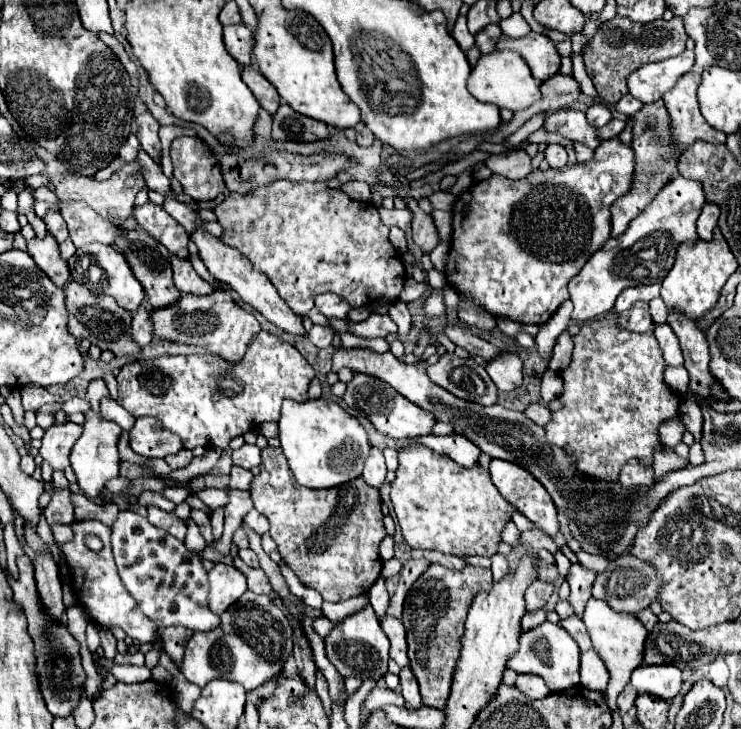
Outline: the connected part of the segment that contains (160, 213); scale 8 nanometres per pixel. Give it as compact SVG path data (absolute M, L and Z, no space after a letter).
M147 201L145 205L133 209L133 217L139 223L139 227L143 227L155 241L165 245L171 255L177 255L181 259L189 257L187 231L161 205Z

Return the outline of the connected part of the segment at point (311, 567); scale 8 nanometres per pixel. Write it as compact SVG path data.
M267 447L261 451L261 473L253 477L249 493L253 499L253 507L269 519L269 535L277 543L281 559L291 567L291 571L299 577L299 581L307 587L317 589L325 601L337 603L369 591L369 587L381 575L381 559L379 559L379 541L385 537L383 513L381 513L381 497L377 489L371 489L363 479L349 481L331 489L307 489L295 483L287 459L281 449Z

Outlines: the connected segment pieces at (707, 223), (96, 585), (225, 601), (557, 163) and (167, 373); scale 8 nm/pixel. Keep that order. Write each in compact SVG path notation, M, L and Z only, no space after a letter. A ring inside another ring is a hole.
M705 203L703 213L697 219L697 235L703 241L709 241L713 237L713 229L717 227L719 221L719 209L713 203Z
M77 521L71 525L73 527L73 541L71 543L63 543L59 545L63 549L63 553L67 555L67 563L73 569L73 581L75 581L75 593L79 597L79 603L85 605L87 615L91 619L95 619L99 625L107 627L107 625L117 625L121 627L131 639L141 641L141 643L149 643L153 641L155 635L155 625L153 621L149 621L143 611L137 607L135 599L129 595L129 591L125 589L125 585L121 583L121 577L117 573L113 555L111 555L111 529L107 525L103 525L101 521ZM89 535L95 535L103 541L103 549L101 551L91 551L85 545L85 539Z
M215 563L209 571L209 609L221 615L231 603L235 603L247 591L245 575L225 563Z
M551 143L545 149L545 159L549 161L549 165L553 169L561 169L561 167L567 165L567 151L565 151L565 147L561 147L557 143Z
M263 331L253 339L243 361L237 365L231 365L217 355L177 355L127 363L117 375L117 403L125 407L133 417L157 417L157 421L161 421L167 431L181 437L183 449L193 449L197 445L225 449L233 437L245 435L247 431L257 429L257 425L265 421L279 421L279 409L285 399L303 403L307 399L307 387L313 377L313 367L293 345Z

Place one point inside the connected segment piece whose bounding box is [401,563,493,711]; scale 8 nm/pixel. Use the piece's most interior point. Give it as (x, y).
(436, 606)

